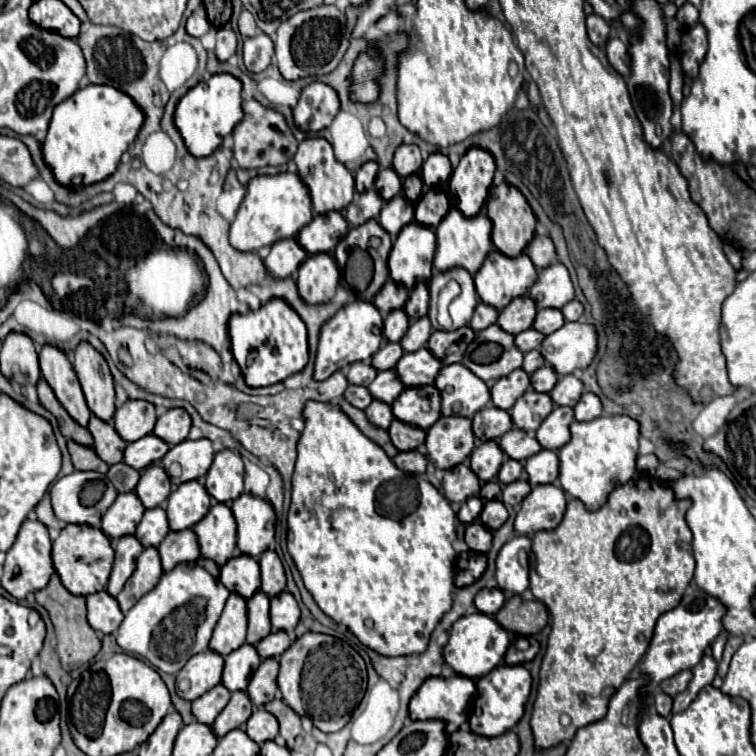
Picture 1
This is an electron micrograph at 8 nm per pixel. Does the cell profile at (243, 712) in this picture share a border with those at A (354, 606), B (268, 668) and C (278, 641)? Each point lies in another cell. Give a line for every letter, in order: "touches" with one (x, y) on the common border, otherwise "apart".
A: apart
B: touches (249, 697)
C: apart

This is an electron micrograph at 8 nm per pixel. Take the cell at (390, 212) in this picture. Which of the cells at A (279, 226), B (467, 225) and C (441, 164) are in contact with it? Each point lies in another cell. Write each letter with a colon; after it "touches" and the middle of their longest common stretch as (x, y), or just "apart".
A: apart
B: apart
C: apart

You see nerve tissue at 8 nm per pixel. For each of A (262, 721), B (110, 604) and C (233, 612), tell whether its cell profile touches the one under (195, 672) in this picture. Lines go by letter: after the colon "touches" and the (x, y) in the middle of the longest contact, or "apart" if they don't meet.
A: apart
B: apart
C: touches (217, 652)

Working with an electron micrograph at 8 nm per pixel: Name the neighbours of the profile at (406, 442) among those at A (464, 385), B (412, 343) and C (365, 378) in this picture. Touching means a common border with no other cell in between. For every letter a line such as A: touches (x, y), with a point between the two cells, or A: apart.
A: apart
B: apart
C: apart

